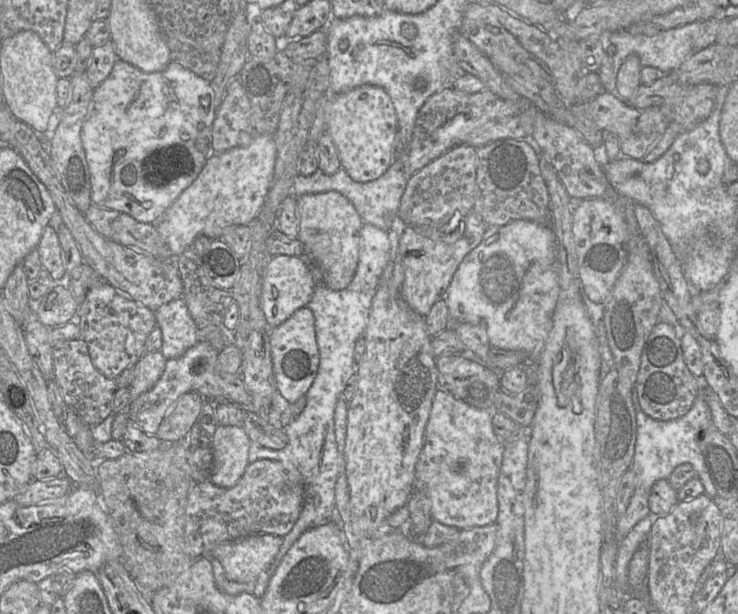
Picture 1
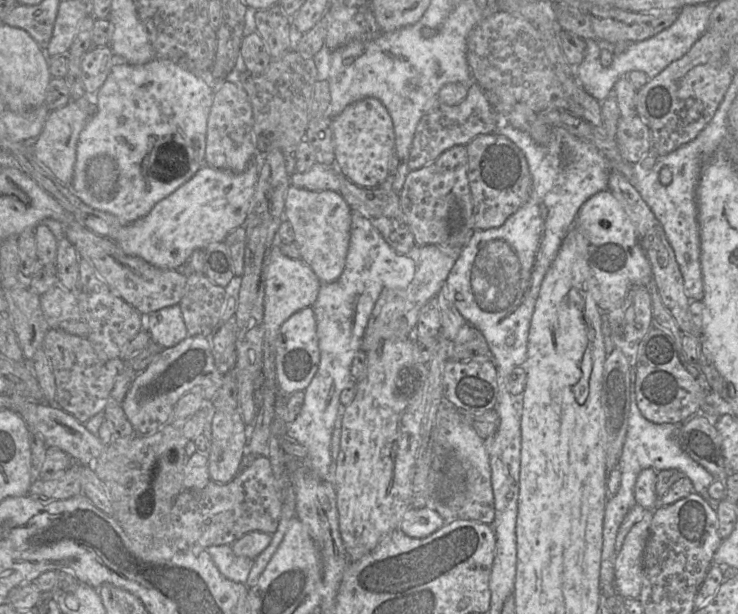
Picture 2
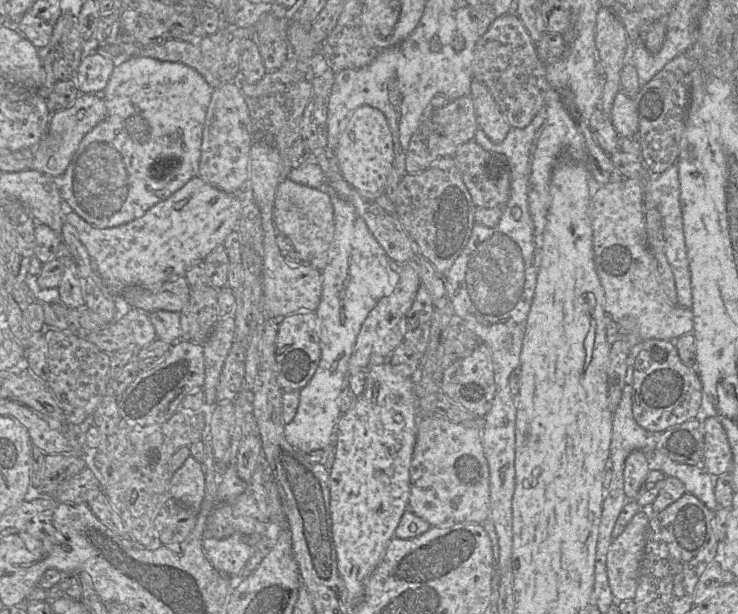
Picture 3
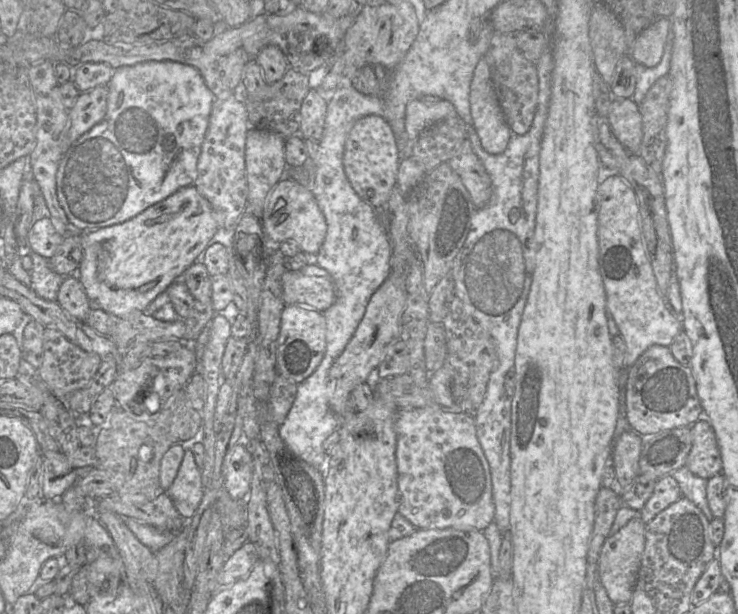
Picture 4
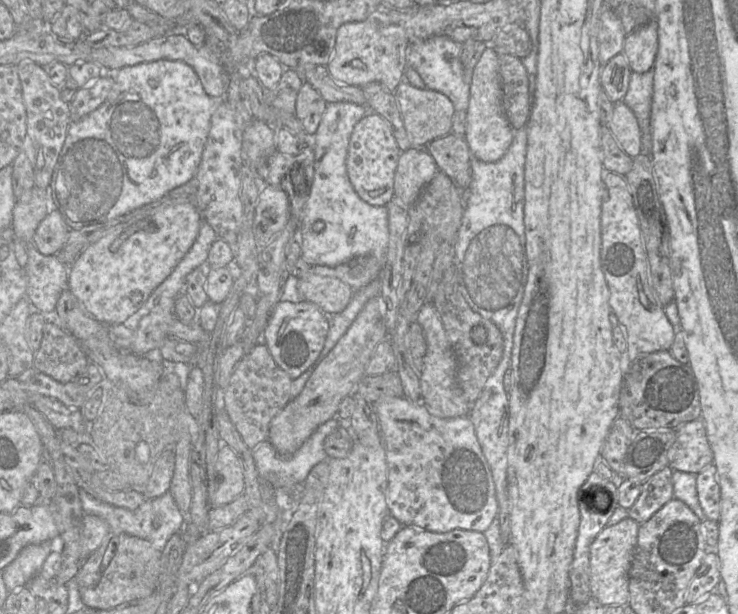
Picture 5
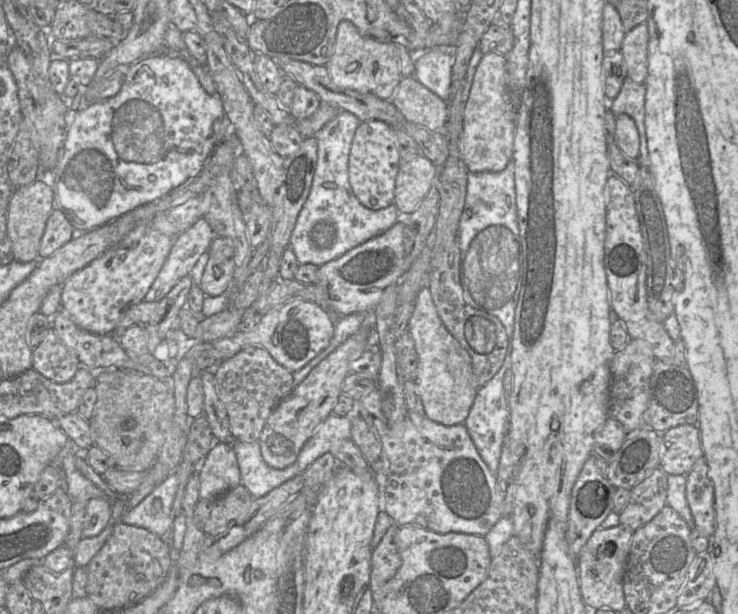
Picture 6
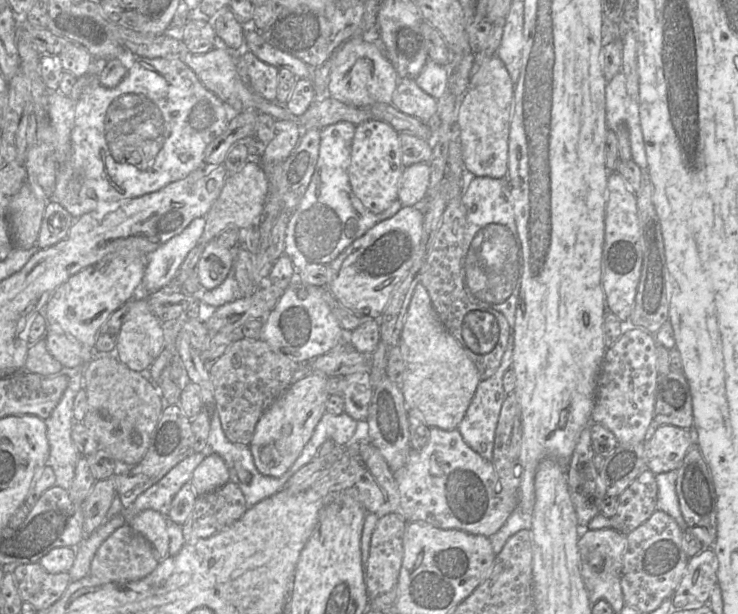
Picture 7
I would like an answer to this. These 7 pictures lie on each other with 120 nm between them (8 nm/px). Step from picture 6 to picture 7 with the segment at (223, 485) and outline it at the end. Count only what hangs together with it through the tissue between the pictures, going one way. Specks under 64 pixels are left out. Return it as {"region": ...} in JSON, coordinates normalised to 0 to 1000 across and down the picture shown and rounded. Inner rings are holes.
{"region":[[[285,738],[262,767],[257,787],[267,806],[286,801],[310,785],[310,765],[299,743]]]}

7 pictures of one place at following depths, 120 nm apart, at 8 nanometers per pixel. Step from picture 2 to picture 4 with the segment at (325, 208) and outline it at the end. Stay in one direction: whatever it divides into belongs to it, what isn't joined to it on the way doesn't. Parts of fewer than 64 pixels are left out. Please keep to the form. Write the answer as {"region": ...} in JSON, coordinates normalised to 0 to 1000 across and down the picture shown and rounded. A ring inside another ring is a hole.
{"region":[[[381,292],[360,324],[355,371],[370,397],[400,393],[409,410],[430,415],[442,384],[443,363],[423,311],[397,292]]]}

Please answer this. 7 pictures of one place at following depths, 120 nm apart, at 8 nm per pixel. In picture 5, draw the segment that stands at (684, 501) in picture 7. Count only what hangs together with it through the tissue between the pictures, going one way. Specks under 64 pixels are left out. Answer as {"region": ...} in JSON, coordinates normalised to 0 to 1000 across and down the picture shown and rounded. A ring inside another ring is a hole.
{"region":[[[967,756],[953,762],[943,775],[946,814],[958,845],[976,844],[976,792]]]}

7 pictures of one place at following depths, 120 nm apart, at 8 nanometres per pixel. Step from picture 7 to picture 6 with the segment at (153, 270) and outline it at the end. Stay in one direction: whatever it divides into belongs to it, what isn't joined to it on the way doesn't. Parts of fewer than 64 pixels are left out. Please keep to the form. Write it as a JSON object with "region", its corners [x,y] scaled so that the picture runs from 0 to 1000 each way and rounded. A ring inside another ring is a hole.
{"region":[[[276,353],[237,386],[229,414],[194,490],[220,489],[247,451],[257,446],[272,414],[282,409],[291,386]]]}

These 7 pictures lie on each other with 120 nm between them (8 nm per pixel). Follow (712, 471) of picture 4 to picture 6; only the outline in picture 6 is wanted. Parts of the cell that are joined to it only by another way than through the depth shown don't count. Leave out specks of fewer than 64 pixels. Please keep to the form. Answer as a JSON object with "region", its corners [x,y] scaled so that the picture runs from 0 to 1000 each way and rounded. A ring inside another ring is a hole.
{"region":[[[924,691],[905,699],[898,710],[898,738],[893,761],[907,772],[927,772],[953,744],[944,691]]]}

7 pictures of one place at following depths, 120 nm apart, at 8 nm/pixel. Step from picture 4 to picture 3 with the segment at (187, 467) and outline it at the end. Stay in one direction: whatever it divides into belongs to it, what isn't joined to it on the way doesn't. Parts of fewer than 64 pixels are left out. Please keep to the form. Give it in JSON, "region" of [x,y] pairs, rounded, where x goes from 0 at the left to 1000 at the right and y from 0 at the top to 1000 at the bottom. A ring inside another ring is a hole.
{"region":[[[256,743],[232,777],[229,809],[240,814],[259,832],[267,834],[278,808],[278,770],[275,754]]]}

